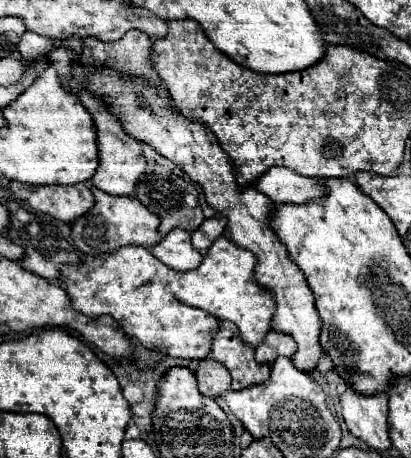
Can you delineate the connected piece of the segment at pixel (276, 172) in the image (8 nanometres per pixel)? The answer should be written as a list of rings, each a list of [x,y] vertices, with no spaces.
[[[284,166],[270,168],[258,182],[256,190],[264,192],[276,204],[302,204],[324,196],[324,184],[318,178],[308,178]]]

